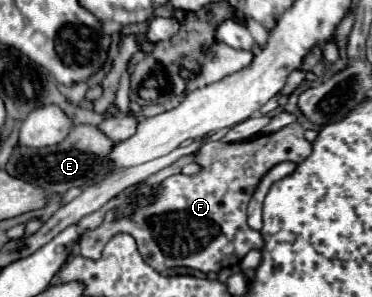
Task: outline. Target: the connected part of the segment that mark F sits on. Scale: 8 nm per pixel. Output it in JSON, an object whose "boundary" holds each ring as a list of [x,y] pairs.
{"boundary":[[[291,123],[277,133],[261,135],[241,143],[207,141],[195,155],[195,163],[201,165],[199,173],[171,175],[151,195],[139,197],[133,201],[133,205],[107,211],[105,221],[95,231],[85,231],[81,235],[79,253],[87,259],[99,259],[103,247],[113,235],[129,233],[135,237],[141,257],[157,273],[171,267],[219,273],[221,269],[231,267],[233,261],[239,265],[251,249],[263,249],[265,245],[261,233],[247,225],[247,205],[261,177],[277,163],[299,163],[309,155],[311,143],[303,137],[303,127],[299,123]]]}

